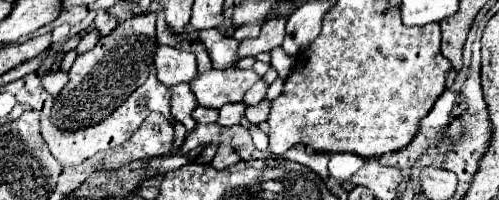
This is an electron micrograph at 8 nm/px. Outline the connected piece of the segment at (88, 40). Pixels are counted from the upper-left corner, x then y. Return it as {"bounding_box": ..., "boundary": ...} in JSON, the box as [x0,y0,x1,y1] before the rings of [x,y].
{"bounding_box":[74,32,100,54],"boundary":[[[88,32],[88,34],[84,34],[82,36],[82,40],[80,40],[80,44],[74,48],[78,54],[84,54],[84,52],[88,52],[90,48],[94,48],[94,44],[100,40],[100,36],[98,36],[98,32]]]}

